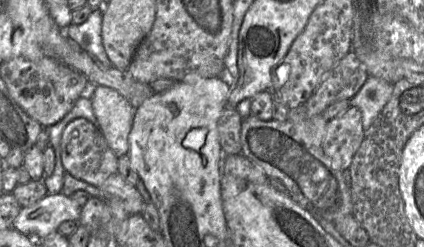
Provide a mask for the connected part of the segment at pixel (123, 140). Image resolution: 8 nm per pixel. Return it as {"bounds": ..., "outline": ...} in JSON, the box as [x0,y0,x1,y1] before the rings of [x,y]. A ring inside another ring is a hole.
{"bounds":[89,85,134,158],"outline":[[[100,85],[91,88],[89,99],[96,124],[111,150],[118,158],[128,155],[128,135],[134,117],[132,105],[117,91]]]}

